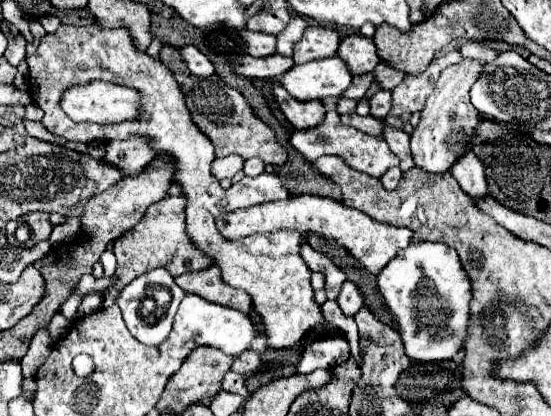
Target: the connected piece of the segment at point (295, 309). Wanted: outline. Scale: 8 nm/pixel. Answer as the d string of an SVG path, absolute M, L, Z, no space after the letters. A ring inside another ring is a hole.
M59 25L59 29L55 33L47 33L37 47L37 53L27 55L27 65L29 65L29 87L31 87L31 95L33 101L45 111L43 117L43 125L47 127L47 131L51 131L53 135L59 135L63 139L69 141L81 141L81 143L107 143L113 139L123 139L125 137L125 129L129 127L129 133L139 133L139 135L149 135L153 139L153 149L157 153L169 153L175 157L177 163L177 173L175 173L175 183L179 183L183 187L183 195L187 197L187 233L191 237L191 241L209 257L215 259L215 263L221 267L223 271L223 281L231 287L241 287L245 289L251 297L253 297L253 307L255 311L261 315L263 323L265 323L265 333L267 333L267 343L273 349L289 349L295 347L305 333L309 333L311 329L315 329L321 323L327 323L321 307L315 303L315 291L311 289L309 277L311 277L311 269L305 265L303 257L299 255L299 243L301 243L301 233L295 231L275 231L275 233L259 233L259 235L251 235L251 237L243 237L239 241L223 241L223 237L219 237L219 229L215 225L217 217L241 207L251 207L251 205L259 205L265 201L277 201L277 199L287 199L289 193L287 189L281 185L281 179L273 173L261 173L256 177L243 177L239 182L232 184L225 191L221 189L219 181L211 175L211 163L213 163L213 145L209 141L207 135L203 135L199 131L199 127L191 121L191 113L185 105L185 95L179 89L179 83L175 81L173 73L163 65L163 61L153 59L151 55L147 55L145 51L139 53L139 49L135 49L135 43L131 41L131 33L127 33L127 29L99 29L99 25L87 25L87 27L75 27L75 25ZM89 81L111 81L111 83L119 83L125 87L135 87L143 93L145 97L145 105L147 105L147 115L139 121L127 121L121 125L95 125L95 123L73 123L59 107L59 99L63 95L63 91L69 85L83 85Z

